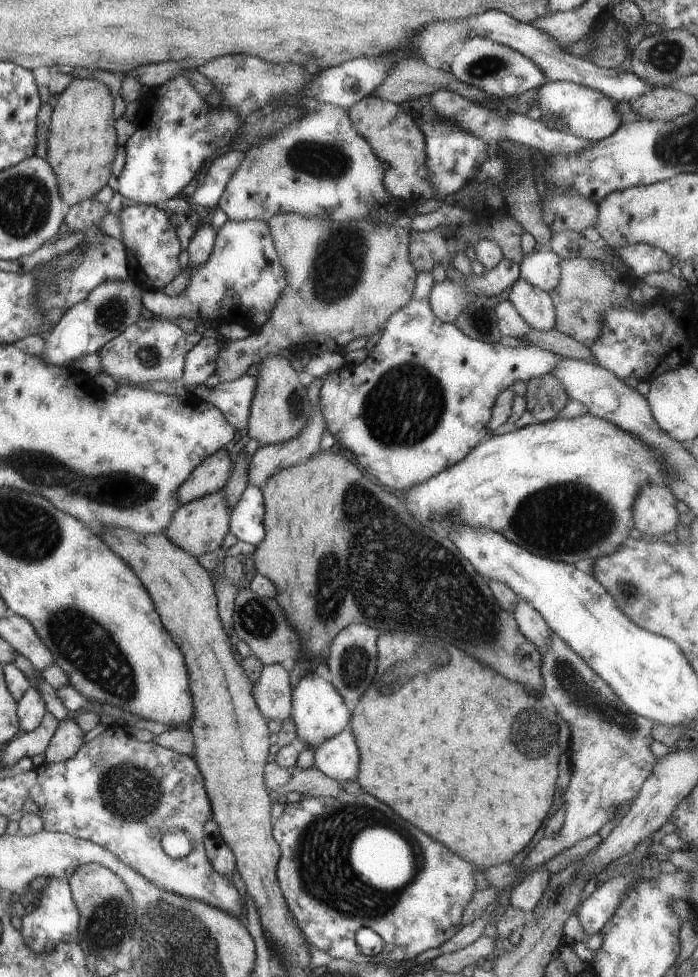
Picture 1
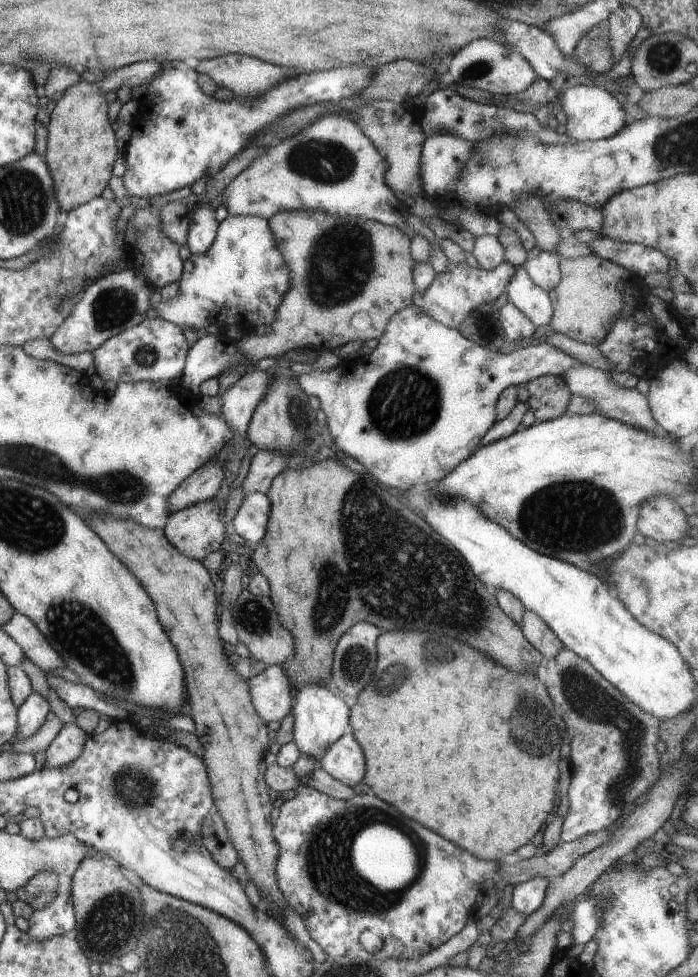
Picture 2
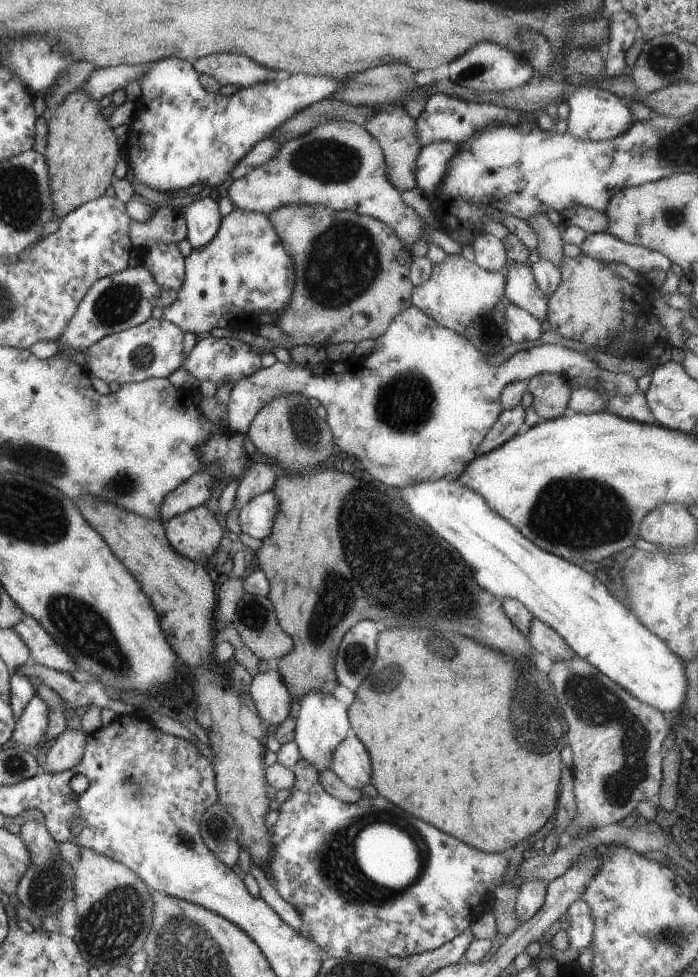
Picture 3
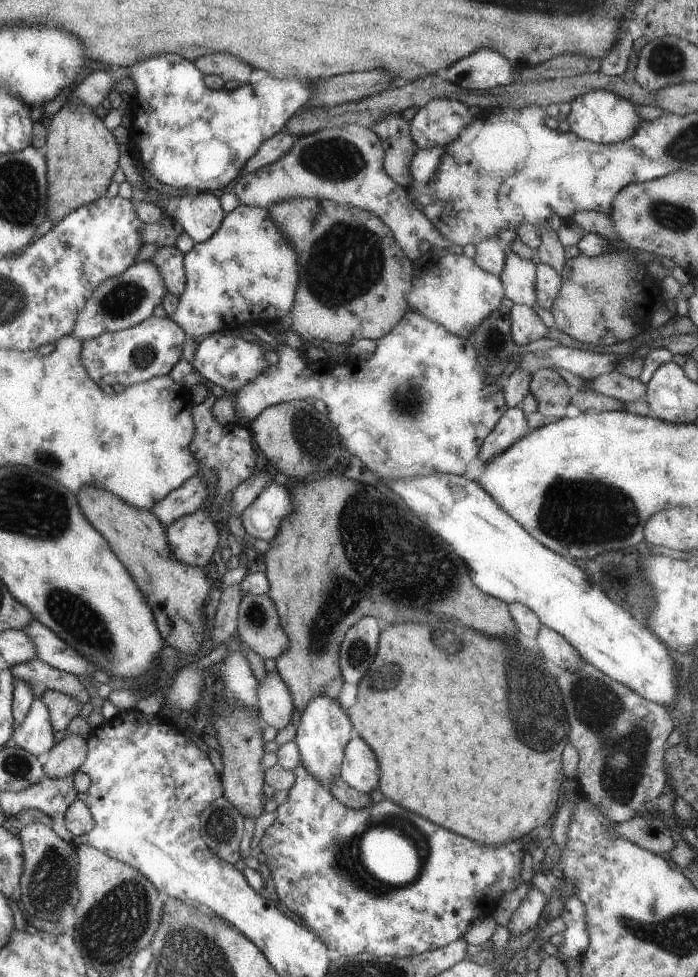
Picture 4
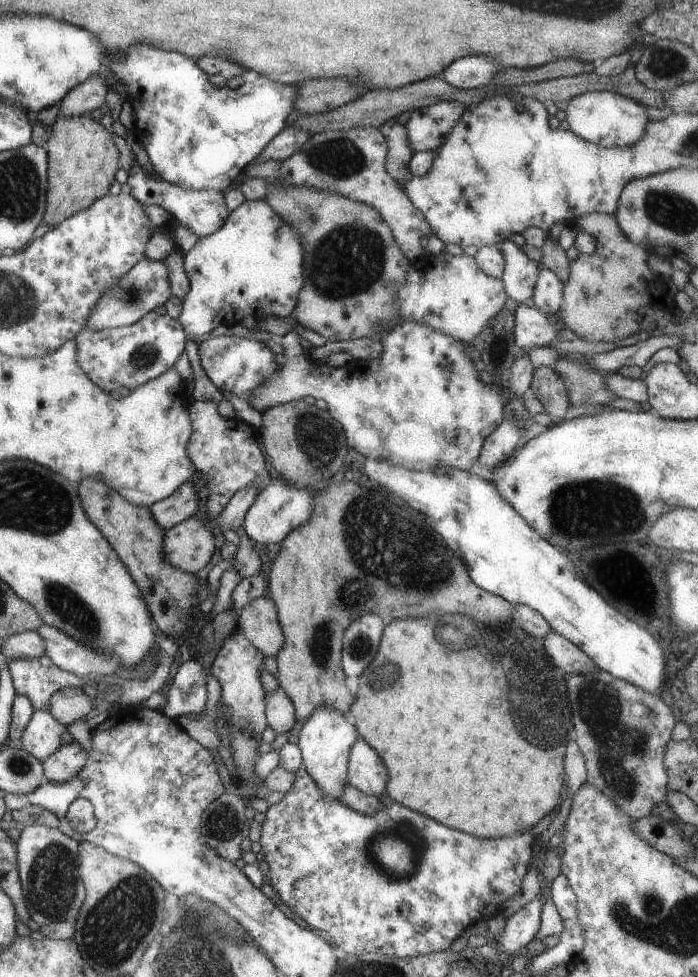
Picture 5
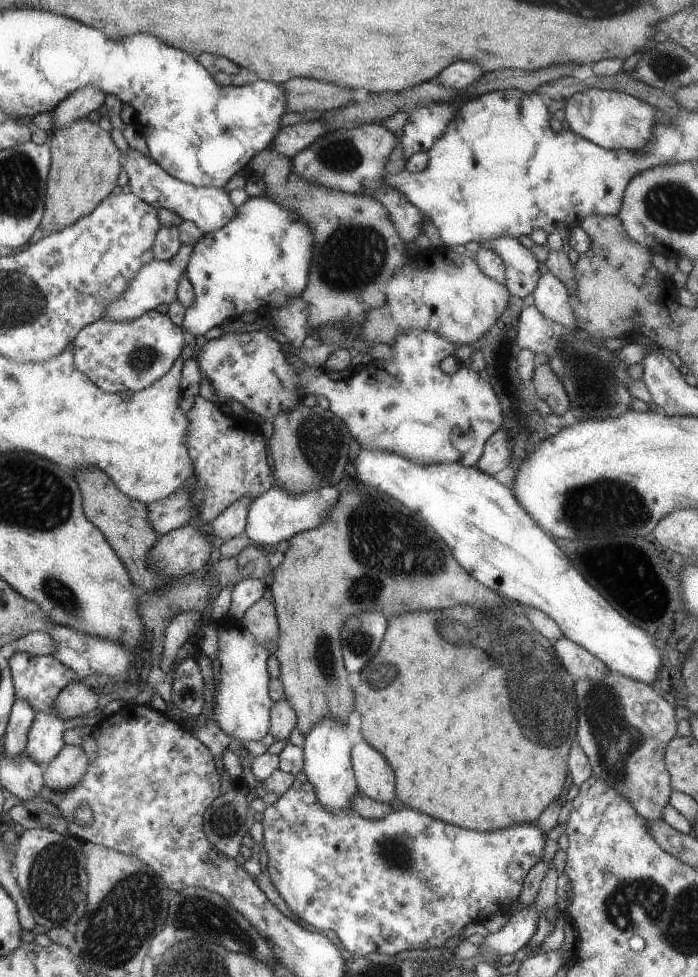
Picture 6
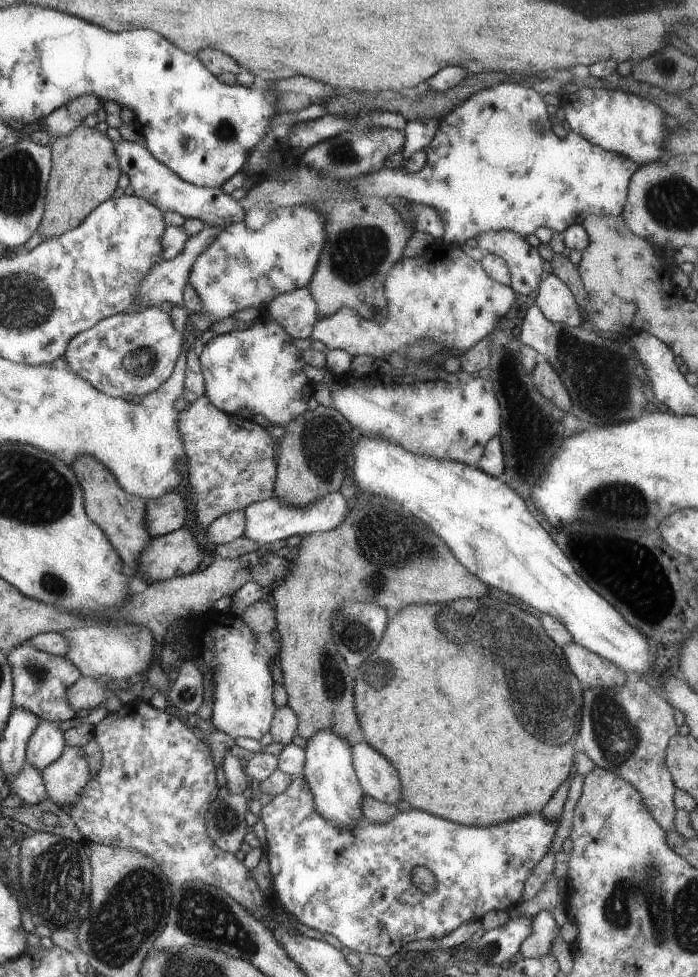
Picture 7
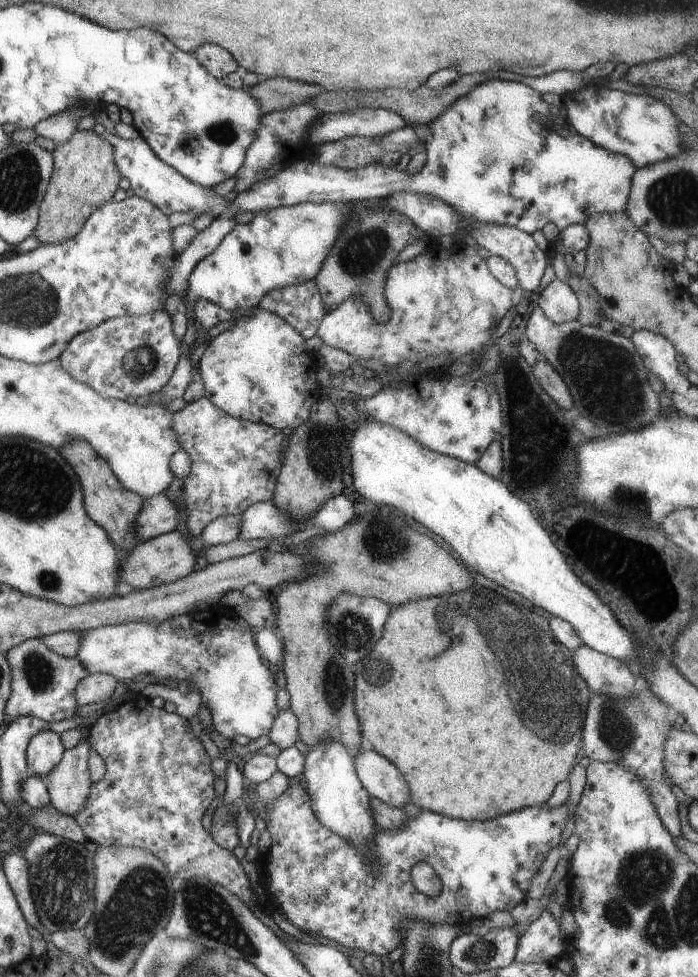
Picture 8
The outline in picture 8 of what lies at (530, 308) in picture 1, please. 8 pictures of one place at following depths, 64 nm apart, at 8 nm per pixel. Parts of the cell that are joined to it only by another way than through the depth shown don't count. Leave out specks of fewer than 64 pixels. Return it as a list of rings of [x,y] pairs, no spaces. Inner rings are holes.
[[[495,223],[475,225],[474,227],[469,227],[466,232],[473,237],[477,248],[485,248],[491,255],[503,257],[509,264],[514,266],[518,284],[523,290],[533,291],[538,287],[539,280],[541,280],[543,270],[546,267],[545,258],[547,253],[539,249],[529,233],[512,226]]]

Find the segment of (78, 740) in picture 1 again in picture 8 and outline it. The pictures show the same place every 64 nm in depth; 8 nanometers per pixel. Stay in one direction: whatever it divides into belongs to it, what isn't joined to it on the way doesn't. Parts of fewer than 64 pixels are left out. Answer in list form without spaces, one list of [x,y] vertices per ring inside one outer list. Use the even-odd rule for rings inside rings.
[[[83,739],[73,748],[64,749],[61,760],[43,778],[50,798],[50,805],[65,816],[73,817],[83,808],[92,785],[87,770],[88,748],[88,741]]]

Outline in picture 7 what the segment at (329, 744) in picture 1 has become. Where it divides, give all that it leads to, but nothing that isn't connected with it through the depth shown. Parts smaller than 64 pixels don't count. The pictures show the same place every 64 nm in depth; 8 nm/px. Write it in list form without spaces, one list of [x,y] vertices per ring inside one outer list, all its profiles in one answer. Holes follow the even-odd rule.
[[[366,742],[353,745],[351,752],[352,767],[364,794],[390,805],[399,802],[402,788],[393,765]]]

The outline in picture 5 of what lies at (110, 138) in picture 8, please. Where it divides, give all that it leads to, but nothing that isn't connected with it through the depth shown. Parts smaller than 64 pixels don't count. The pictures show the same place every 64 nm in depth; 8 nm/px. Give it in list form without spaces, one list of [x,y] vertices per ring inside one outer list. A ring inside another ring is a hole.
[[[135,159],[128,168],[126,182],[129,184],[130,195],[142,205],[157,204],[169,215],[192,230],[198,237],[204,237],[215,232],[227,218],[230,211],[225,207],[223,193],[213,189],[193,190],[176,184],[171,184],[159,177],[151,178],[147,172],[136,163]]]

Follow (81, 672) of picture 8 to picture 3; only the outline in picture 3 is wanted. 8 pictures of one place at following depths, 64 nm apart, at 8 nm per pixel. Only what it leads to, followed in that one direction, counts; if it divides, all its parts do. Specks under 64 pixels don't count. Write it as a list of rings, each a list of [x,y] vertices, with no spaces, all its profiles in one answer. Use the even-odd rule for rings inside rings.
[[[27,662],[15,670],[20,675],[26,676],[34,688],[38,685],[45,685],[54,690],[72,709],[94,704],[101,709],[109,708],[115,716],[135,712],[134,707],[129,703],[122,703],[107,697],[103,685],[99,681],[91,684],[78,683],[68,672],[50,669],[35,662]]]

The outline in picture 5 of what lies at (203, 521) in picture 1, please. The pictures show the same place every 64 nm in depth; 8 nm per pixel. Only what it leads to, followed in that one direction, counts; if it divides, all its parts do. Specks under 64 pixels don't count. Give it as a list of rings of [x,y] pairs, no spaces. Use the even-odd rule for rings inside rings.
[[[192,517],[164,530],[160,552],[166,563],[186,573],[203,569],[217,550],[207,526]]]

